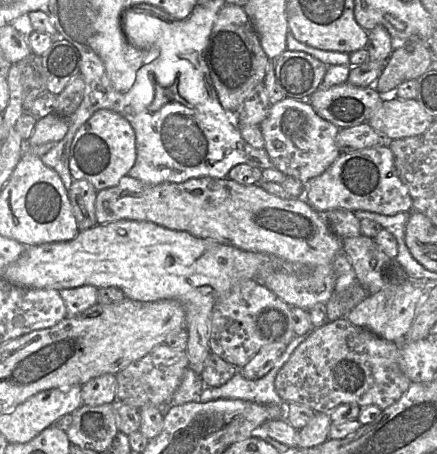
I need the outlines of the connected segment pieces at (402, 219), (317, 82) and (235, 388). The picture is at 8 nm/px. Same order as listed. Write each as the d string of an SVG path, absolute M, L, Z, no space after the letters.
M361 210L353 213L359 220L369 219L375 221L394 235L398 245L396 260L406 272L405 260L407 260L406 256L408 253L408 246L405 242L405 229L410 217L410 212L401 212L393 216L386 216Z
M284 51L275 59L275 75L285 97L307 101L323 82L328 66L313 56Z
M296 335L287 345L284 353L279 357L275 365L262 378L248 380L240 372L237 372L220 387L205 387L198 398L198 402L206 403L217 399L231 399L245 400L267 406L285 406L286 403L284 403L275 390L275 379L279 370L306 339L306 336Z

